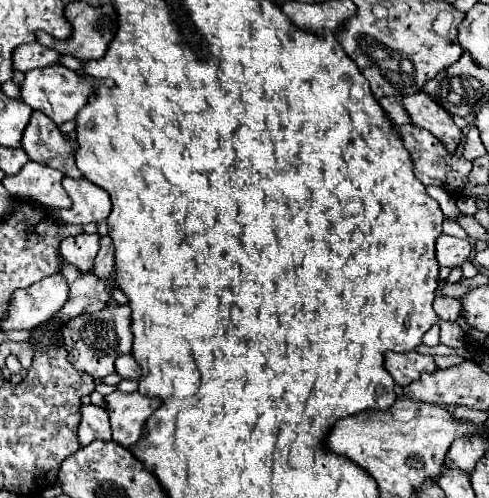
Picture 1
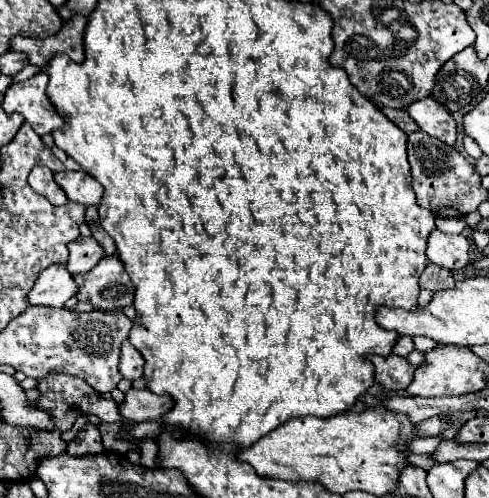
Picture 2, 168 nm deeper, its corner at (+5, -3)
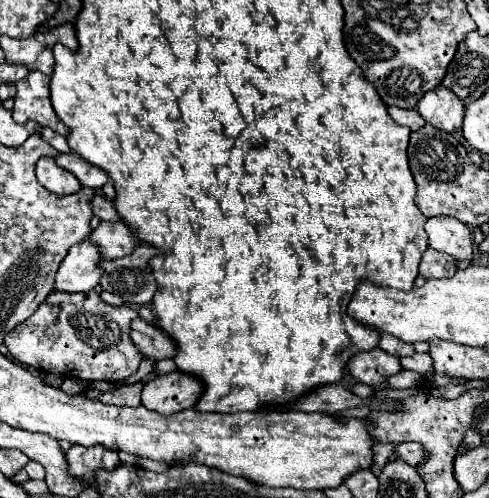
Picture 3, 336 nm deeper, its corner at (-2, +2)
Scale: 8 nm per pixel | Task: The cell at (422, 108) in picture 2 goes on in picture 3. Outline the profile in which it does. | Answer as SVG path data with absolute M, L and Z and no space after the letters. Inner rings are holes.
M438 85L434 91L428 91L418 101L418 113L426 119L426 123L434 125L436 129L454 133L462 129L464 105L462 101L446 87Z

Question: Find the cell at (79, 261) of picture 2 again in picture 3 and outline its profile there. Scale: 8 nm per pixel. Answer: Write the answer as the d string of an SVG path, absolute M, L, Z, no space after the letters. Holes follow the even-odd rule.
M102 221L90 233L90 241L98 247L100 257L104 261L124 257L124 255L132 253L132 247L136 247L136 239L132 237L130 229L122 221L116 221L116 223Z

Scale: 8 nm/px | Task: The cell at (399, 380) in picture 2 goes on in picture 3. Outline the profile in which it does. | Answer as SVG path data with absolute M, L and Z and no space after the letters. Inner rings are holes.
M376 347L372 351L356 353L348 361L348 371L352 377L356 377L360 383L366 383L370 387L378 387L388 381L388 377L402 371L400 357L386 353L384 349Z

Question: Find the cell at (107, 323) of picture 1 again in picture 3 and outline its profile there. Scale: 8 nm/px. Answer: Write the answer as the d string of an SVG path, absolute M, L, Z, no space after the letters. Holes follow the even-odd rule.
M54 291L48 295L48 299L44 299L44 305L40 305L40 309L28 317L28 321L16 325L16 329L6 335L4 345L22 365L34 367L42 373L74 379L114 381L134 375L142 361L138 349L130 343L130 323L136 317L138 311L130 305L112 307L100 301L96 291Z

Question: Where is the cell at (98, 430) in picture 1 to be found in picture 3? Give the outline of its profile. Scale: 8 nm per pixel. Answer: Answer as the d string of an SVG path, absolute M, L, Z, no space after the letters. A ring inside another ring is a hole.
M72 445L68 449L68 461L74 467L72 473L92 479L92 469L100 469L100 465L104 465L104 469L112 469L112 465L118 465L118 453L112 449L104 449L100 445L96 447L82 447L82 445ZM78 461L82 461L84 469L78 469Z

